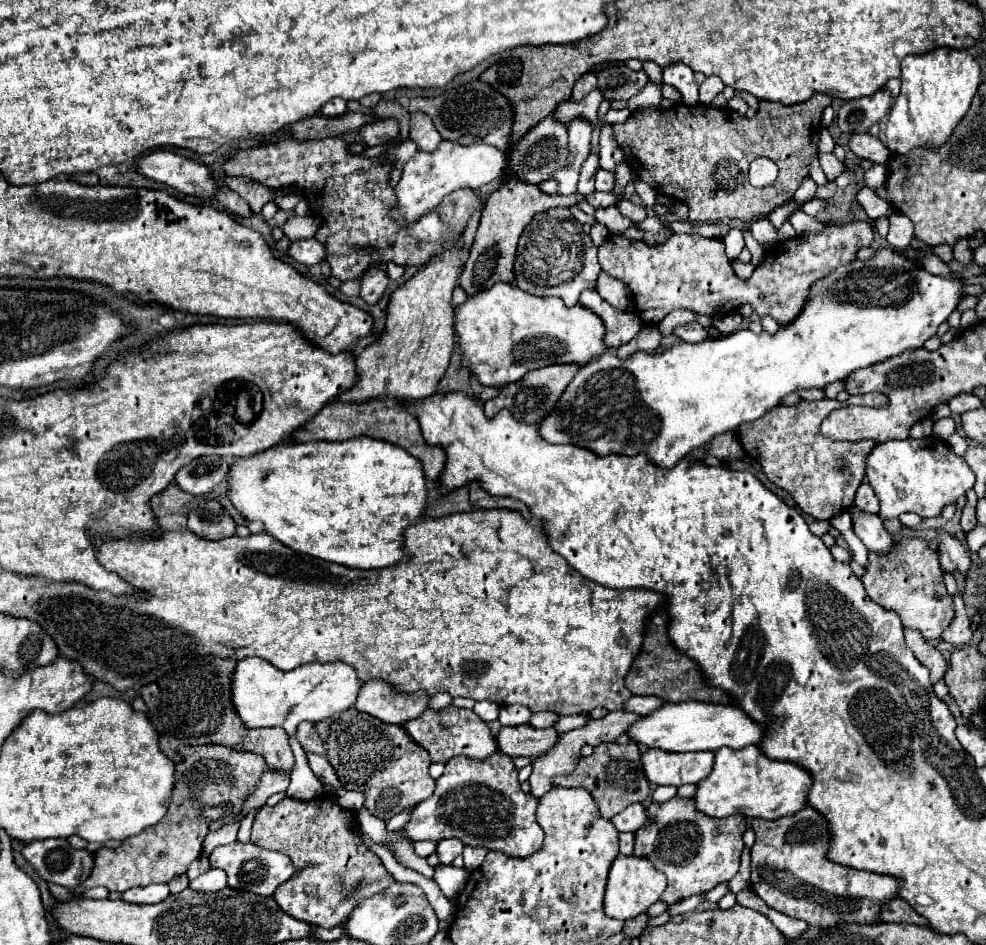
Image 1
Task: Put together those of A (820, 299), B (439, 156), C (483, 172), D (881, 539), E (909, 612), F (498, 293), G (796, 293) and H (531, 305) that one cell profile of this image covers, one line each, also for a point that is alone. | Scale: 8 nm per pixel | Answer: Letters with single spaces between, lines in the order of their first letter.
A
B C
D
E
F H
G

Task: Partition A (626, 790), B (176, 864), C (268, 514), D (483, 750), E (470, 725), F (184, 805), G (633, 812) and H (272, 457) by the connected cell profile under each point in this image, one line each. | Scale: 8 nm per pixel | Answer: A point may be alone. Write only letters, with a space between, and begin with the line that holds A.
A
B F
C H
D E
G

